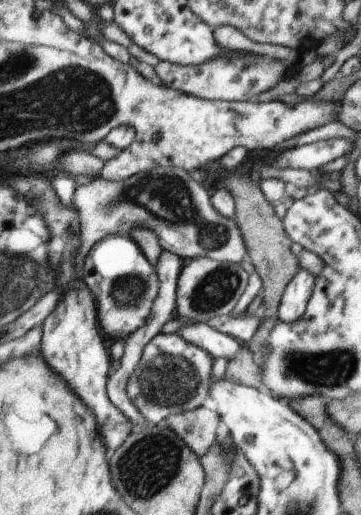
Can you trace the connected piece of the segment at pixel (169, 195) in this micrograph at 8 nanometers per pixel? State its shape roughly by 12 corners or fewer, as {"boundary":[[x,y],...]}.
{"boundary":[[179,167],[75,187],[81,273],[96,241],[153,231],[180,259],[240,264],[237,222]]}

